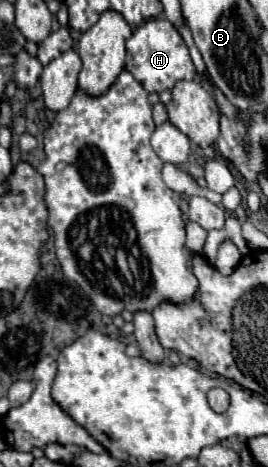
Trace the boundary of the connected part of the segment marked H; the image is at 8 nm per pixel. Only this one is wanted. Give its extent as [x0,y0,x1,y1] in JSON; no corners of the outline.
[126,17,196,93]

